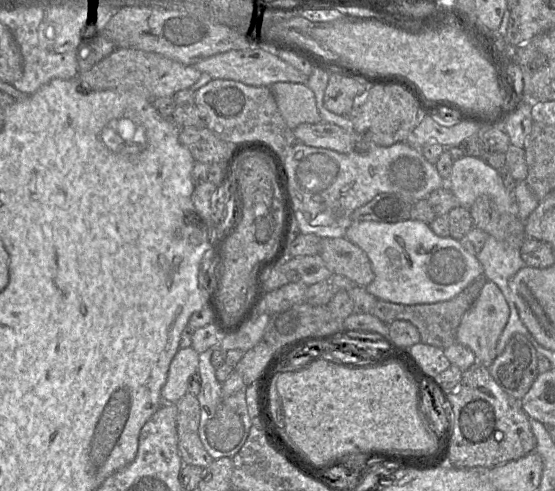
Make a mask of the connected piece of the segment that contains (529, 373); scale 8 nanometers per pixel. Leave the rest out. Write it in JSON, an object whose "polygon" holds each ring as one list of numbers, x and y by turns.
{"polygon":[[515,334,509,339,503,352,488,366,488,372,504,392,521,400,539,375,537,352,523,335]]}

